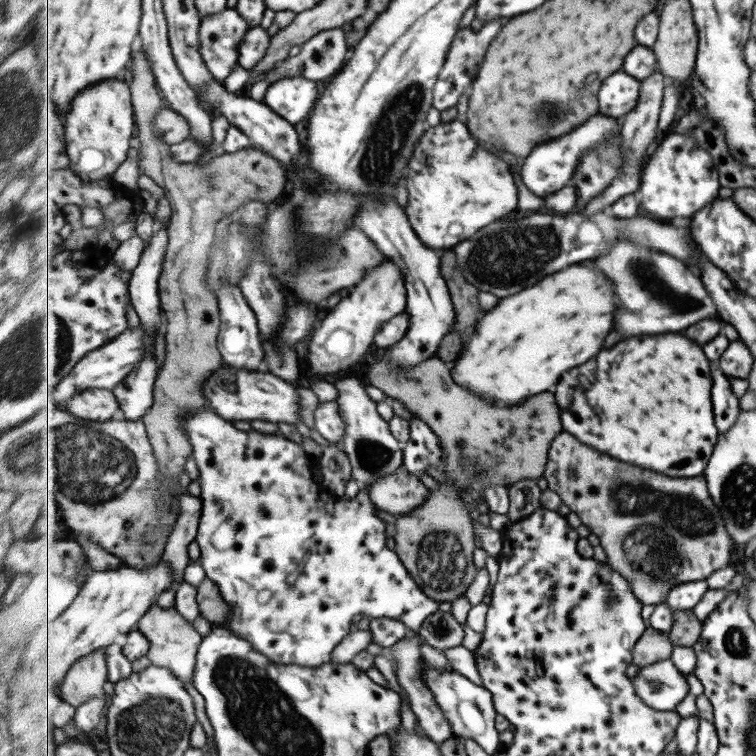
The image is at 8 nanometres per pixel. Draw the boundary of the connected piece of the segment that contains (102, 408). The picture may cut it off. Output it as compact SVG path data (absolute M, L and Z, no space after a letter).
M104 388L77 391L77 394L66 402L64 409L79 419L96 422L111 422L122 416L116 393Z

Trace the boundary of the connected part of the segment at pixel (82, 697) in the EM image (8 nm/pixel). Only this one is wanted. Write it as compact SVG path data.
M107 647L101 648L77 661L63 682L63 697L68 711L85 704L93 697L105 697L105 682L108 680Z

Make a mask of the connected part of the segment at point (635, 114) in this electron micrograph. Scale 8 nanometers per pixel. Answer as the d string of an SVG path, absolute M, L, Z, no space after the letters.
M656 70L653 76L647 78L647 80L641 80L642 82L642 95L640 96L640 103L629 114L623 117L625 124L622 128L623 132L623 158L625 158L625 166L623 166L623 174L619 176L619 180L615 180L615 184L611 188L605 190L605 194L601 194L599 198L593 198L587 206L579 206L575 213L586 214L587 216L593 216L597 213L603 213L603 208L612 206L619 198L627 196L627 194L633 194L639 190L641 186L641 166L645 162L645 153L649 146L654 147L654 143L659 139L660 132L657 128L659 124L659 114L661 114L661 104L663 104L663 90L665 90L665 75Z

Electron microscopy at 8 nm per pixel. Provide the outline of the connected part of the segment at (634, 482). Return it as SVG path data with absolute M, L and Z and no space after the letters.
M563 431L557 435L557 438L552 442L550 448L549 460L546 466L544 478L547 480L547 488L554 490L560 494L562 502L573 512L579 515L583 521L583 525L589 528L589 531L595 534L599 540L600 545L606 550L607 562L617 569L632 585L632 589L637 595L639 600L644 604L661 604L666 602L668 594L681 583L702 581L709 578L715 570L725 568L731 564L731 550L735 550L732 536L725 528L724 517L720 516L720 508L713 500L711 493L708 489L708 480L704 475L699 475L693 478L679 478L672 476L663 476L659 472L649 472L643 468L637 468L633 464L625 464L609 454L603 454L599 450L595 450L592 446L587 446L583 441L580 441L573 433Z

